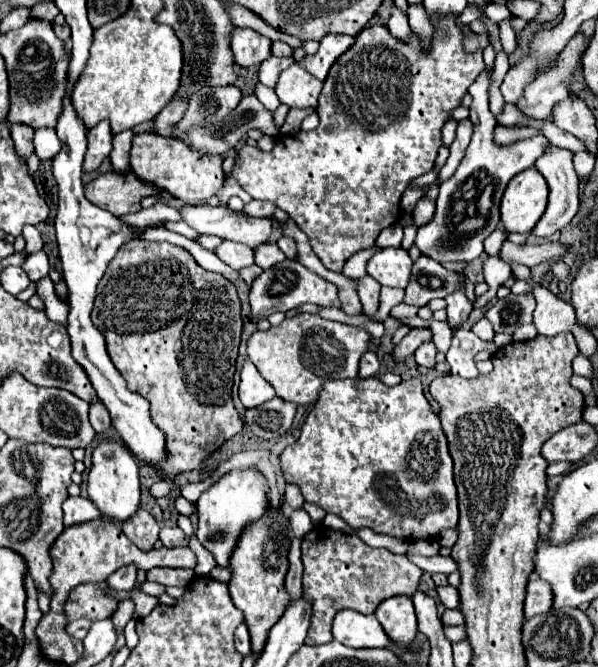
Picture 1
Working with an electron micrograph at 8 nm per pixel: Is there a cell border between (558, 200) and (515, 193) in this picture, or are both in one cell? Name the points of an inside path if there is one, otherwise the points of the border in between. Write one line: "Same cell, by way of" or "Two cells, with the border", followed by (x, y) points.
Two cells, with the border (529, 234), (546, 211), (549, 196), (546, 179), (535, 167)

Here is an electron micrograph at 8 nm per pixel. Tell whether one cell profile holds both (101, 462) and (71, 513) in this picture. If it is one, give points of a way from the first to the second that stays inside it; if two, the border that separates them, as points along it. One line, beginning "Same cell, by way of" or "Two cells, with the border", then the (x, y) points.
Two cells, with the border (88, 498), (92, 500), (92, 502), (98, 507), (98, 510), (101, 512), (102, 518)

